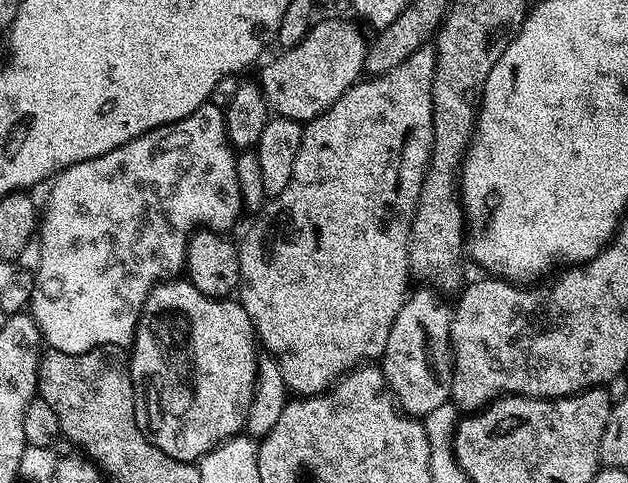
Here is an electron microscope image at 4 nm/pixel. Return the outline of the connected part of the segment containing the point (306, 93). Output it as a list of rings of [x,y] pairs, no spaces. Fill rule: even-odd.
[[[321,19],[312,22],[300,43],[284,50],[287,51],[284,55],[277,56],[259,71],[257,82],[263,88],[268,108],[278,118],[292,119],[304,125],[310,123],[328,111],[341,93],[360,82],[364,74],[363,62],[369,46],[368,36],[363,36],[364,28],[347,19]]]

